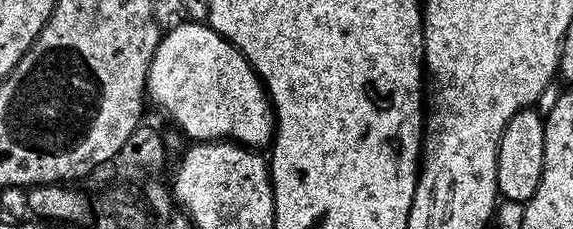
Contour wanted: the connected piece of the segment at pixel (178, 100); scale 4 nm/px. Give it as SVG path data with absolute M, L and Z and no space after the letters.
M182 20L161 35L147 72L147 99L162 108L187 139L211 142L226 139L253 150L265 149L275 135L275 112L256 72L229 40L201 21Z

